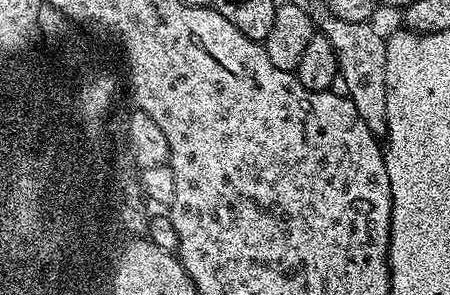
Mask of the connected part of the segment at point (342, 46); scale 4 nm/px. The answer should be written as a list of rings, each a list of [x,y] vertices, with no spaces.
[[[327,16],[321,30],[334,47],[335,57],[338,58],[339,76],[347,84],[347,98],[354,101],[354,109],[366,121],[373,134],[384,137],[388,134],[386,121],[386,43],[387,40],[367,23],[350,23],[341,18]]]

